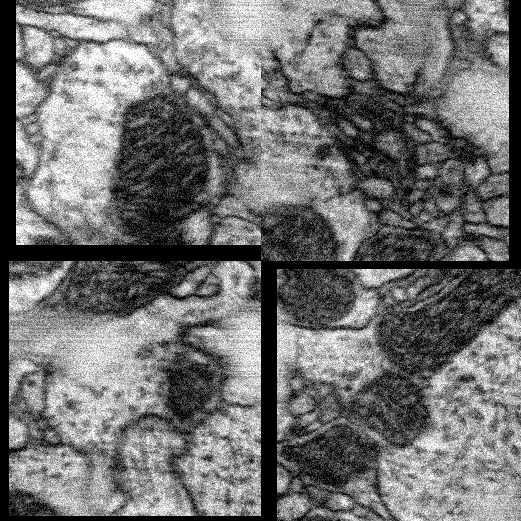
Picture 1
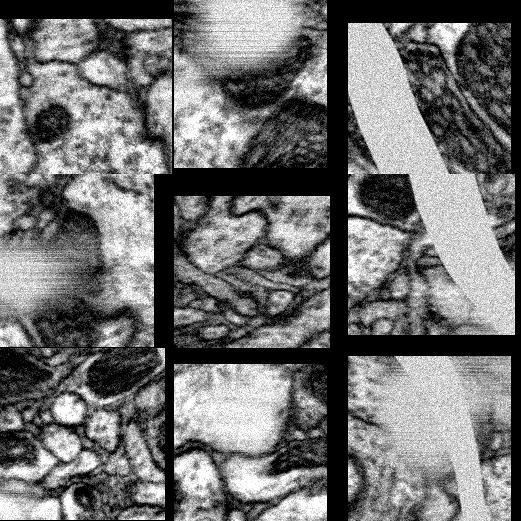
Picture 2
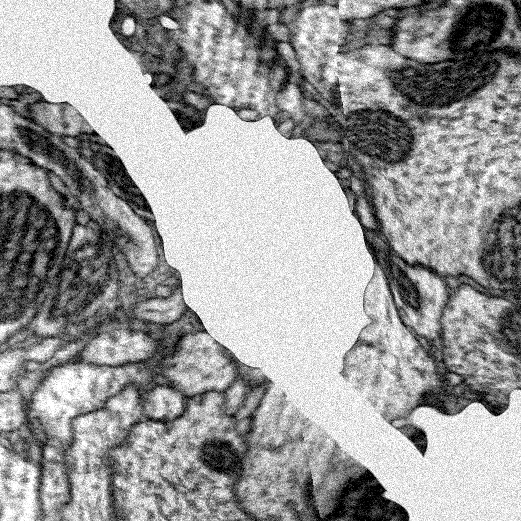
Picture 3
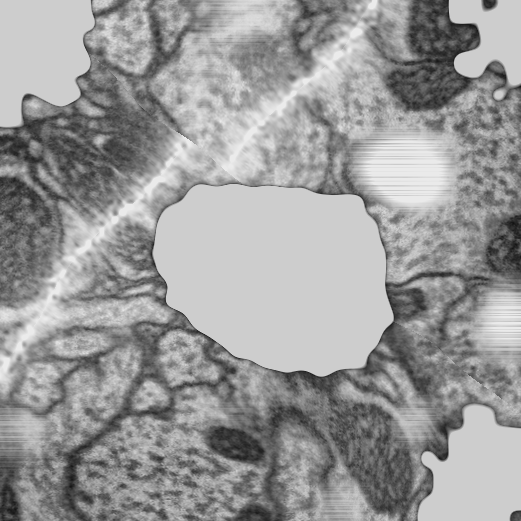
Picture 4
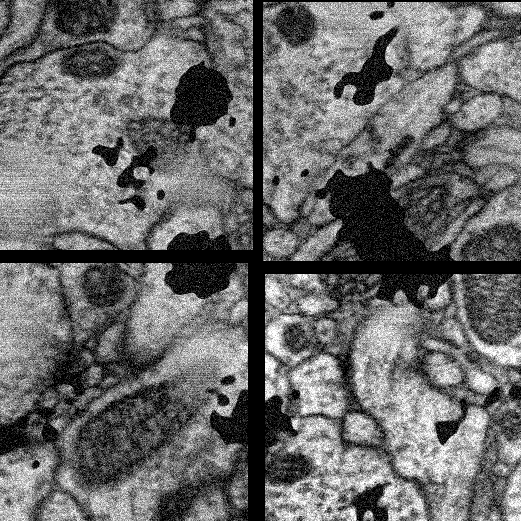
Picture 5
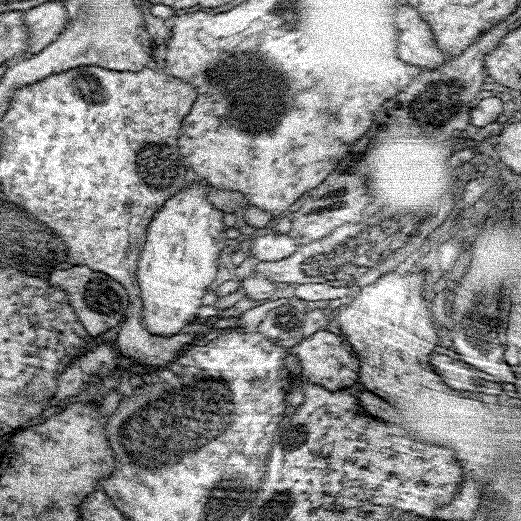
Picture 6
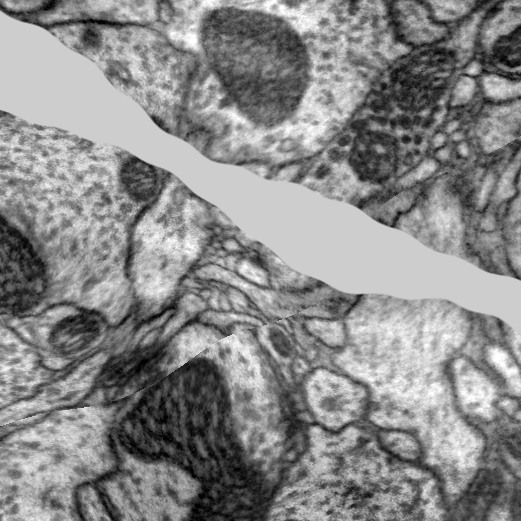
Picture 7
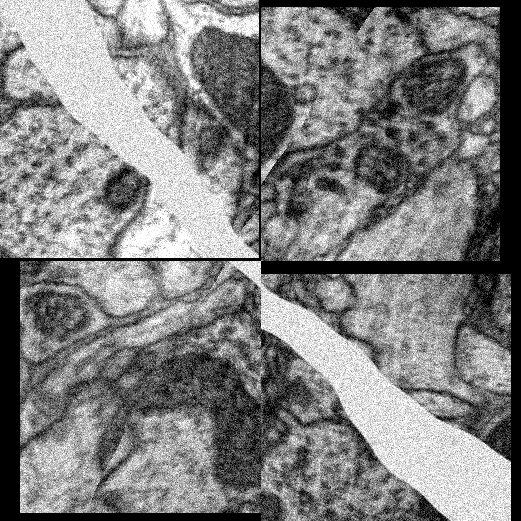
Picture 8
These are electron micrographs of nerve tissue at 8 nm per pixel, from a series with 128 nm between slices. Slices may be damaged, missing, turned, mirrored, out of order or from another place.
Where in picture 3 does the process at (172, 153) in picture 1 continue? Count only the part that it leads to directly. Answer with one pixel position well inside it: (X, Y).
(385, 387)

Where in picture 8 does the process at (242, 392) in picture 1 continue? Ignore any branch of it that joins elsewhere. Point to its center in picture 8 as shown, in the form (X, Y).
(445, 406)

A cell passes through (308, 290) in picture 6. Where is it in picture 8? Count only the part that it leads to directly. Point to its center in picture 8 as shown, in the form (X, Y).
(335, 296)

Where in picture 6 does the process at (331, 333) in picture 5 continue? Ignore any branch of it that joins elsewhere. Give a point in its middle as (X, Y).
(316, 321)

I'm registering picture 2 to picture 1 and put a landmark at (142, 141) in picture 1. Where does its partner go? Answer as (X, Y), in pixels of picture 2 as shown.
(85, 251)

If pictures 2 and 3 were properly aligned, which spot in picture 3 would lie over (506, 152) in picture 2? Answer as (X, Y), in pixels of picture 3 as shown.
(18, 315)

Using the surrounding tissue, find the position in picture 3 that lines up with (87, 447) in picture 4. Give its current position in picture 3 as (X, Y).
(104, 457)

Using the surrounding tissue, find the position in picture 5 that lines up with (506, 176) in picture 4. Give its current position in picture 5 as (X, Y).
(23, 138)

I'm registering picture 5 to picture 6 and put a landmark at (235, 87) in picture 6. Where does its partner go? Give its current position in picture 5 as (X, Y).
(235, 74)

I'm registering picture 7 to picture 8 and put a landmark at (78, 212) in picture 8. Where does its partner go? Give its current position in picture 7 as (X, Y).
(103, 194)

